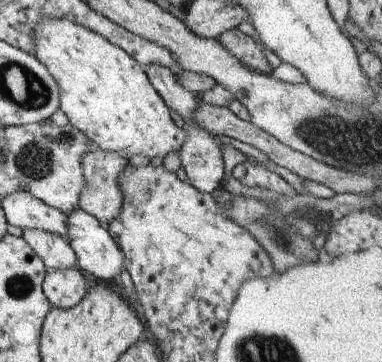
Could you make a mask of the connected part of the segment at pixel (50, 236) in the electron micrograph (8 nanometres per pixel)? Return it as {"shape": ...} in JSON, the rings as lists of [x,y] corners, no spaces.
{"shape":[[[32,228],[23,230],[23,238],[48,270],[72,269],[76,265],[77,257],[74,250],[60,235]]]}

